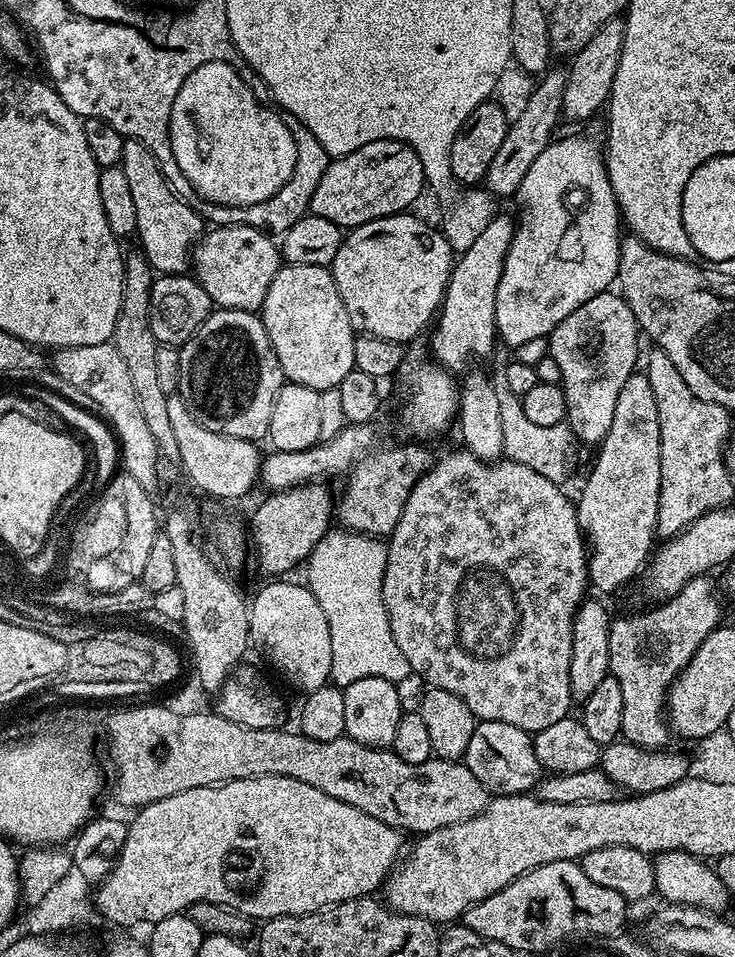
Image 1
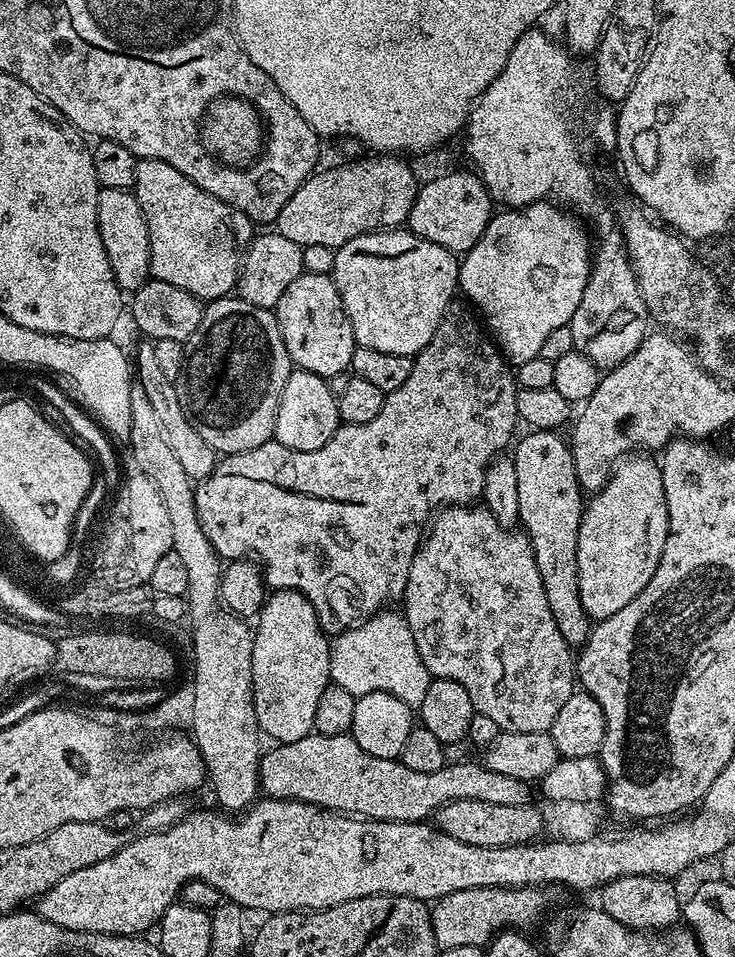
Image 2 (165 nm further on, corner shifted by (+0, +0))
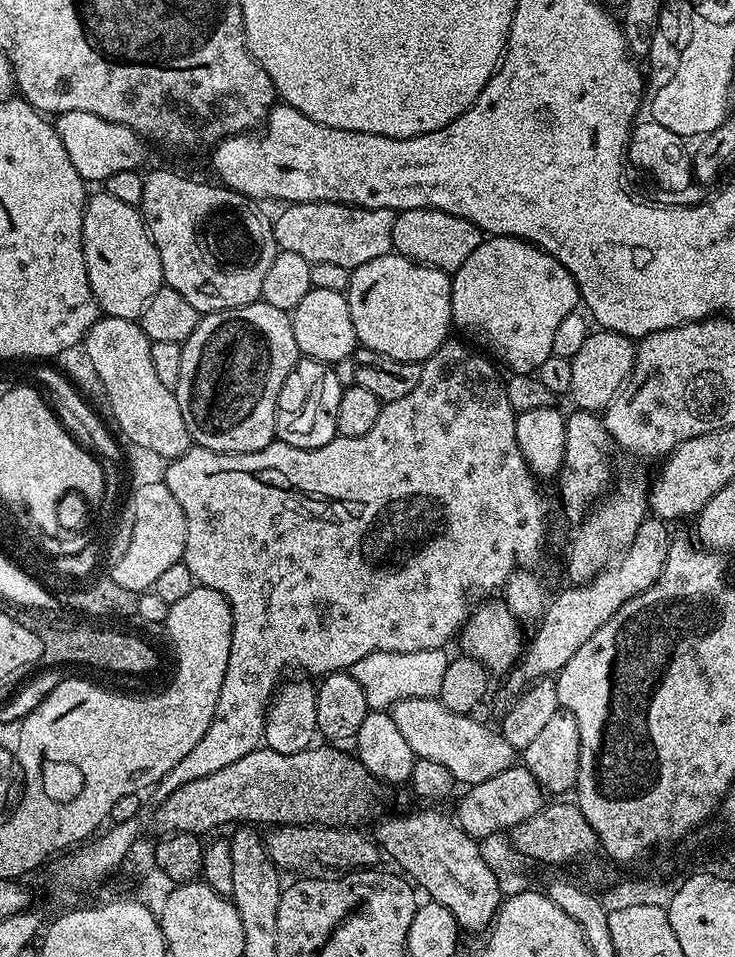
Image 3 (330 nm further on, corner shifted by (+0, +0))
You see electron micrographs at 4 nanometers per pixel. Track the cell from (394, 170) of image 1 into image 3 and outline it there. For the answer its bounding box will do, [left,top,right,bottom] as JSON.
[272,200,397,270]

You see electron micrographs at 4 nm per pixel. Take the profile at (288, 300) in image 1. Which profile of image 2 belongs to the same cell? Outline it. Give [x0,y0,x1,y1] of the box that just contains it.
[274,270,358,378]

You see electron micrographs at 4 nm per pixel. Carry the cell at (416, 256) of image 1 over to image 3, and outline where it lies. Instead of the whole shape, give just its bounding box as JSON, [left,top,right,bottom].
[346,254,453,362]

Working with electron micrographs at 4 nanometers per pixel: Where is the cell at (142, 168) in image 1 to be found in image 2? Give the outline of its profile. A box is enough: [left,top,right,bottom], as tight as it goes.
[134,159,254,302]

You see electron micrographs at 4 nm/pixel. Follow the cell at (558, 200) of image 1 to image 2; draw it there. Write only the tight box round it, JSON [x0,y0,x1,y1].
[459,199,594,366]

